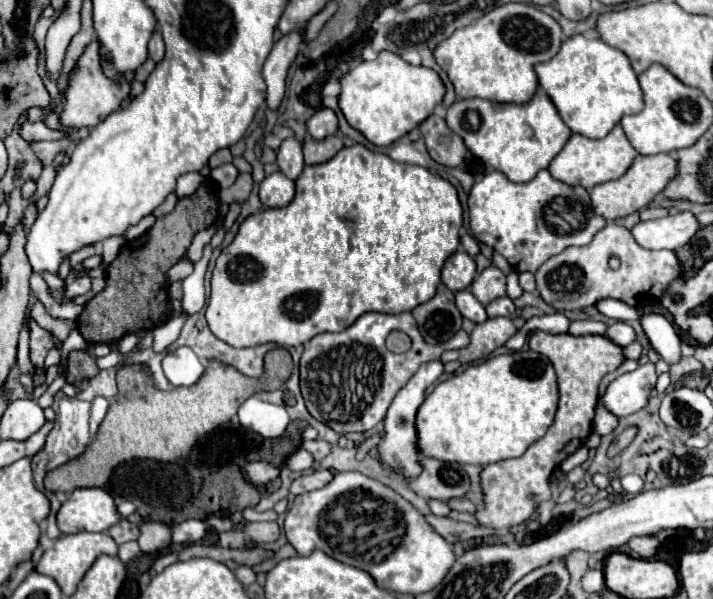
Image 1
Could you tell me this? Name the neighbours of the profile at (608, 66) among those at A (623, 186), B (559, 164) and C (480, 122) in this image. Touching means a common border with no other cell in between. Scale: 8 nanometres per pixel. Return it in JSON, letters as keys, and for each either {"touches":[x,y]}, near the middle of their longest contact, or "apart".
{"A":"apart","B":{"touches":[596,138]},"C":{"touches":[556,109]}}

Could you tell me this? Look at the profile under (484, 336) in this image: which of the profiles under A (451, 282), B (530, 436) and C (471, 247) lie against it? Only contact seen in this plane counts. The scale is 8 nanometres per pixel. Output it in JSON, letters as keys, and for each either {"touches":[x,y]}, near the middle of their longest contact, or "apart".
{"A":"apart","B":{"touches":[477,362]},"C":"apart"}

